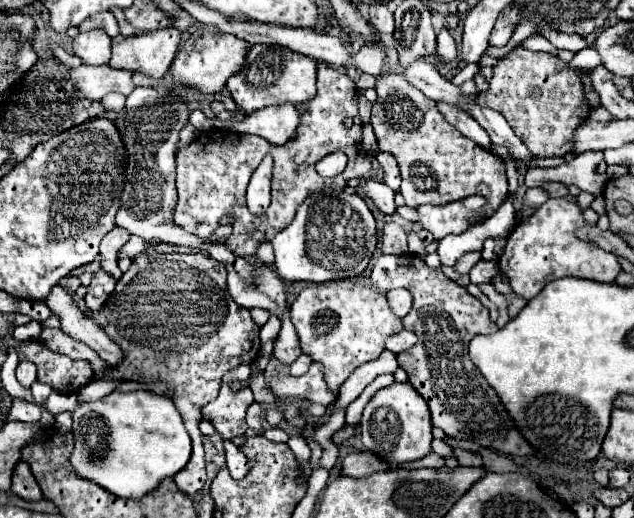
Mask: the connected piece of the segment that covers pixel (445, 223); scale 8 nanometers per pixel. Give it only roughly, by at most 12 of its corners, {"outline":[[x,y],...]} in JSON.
{"outline":[[472,195],[446,205],[420,205],[418,221],[434,239],[462,233],[486,203]]}

